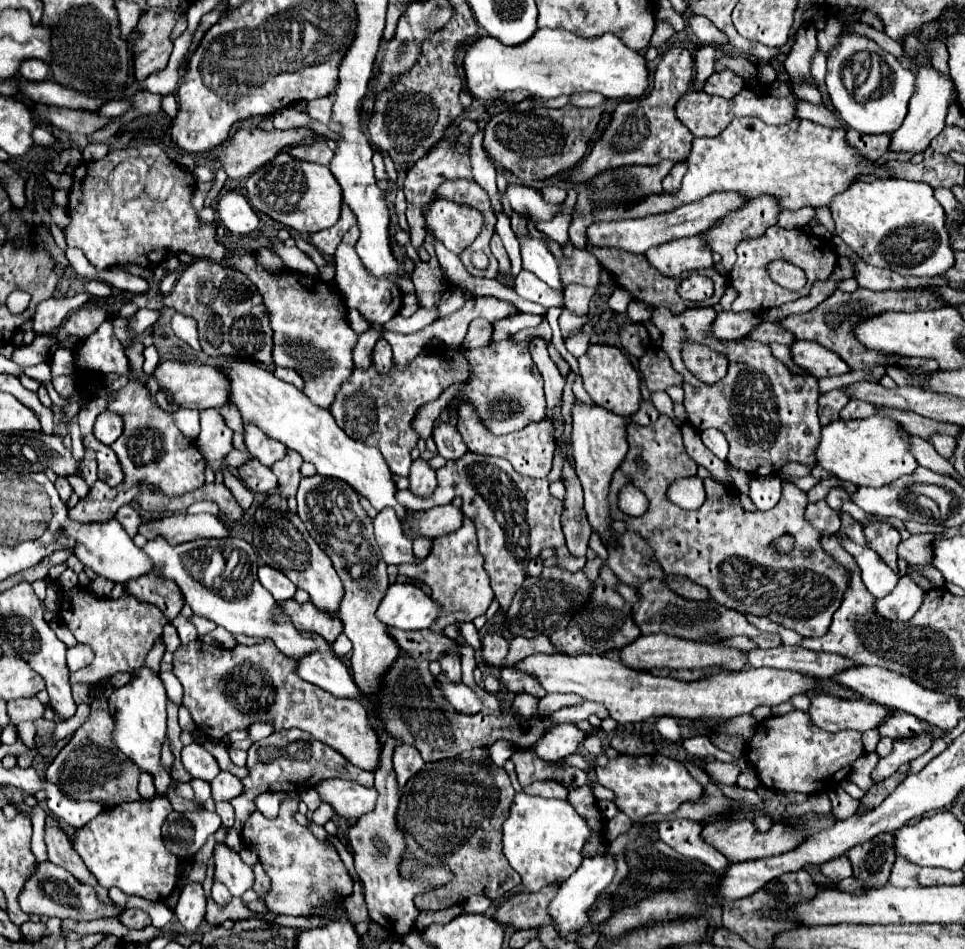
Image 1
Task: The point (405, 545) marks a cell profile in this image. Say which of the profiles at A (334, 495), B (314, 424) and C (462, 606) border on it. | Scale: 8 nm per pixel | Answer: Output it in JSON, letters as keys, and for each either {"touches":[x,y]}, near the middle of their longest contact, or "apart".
{"A":{"touches":[376,544]},"B":{"touches":[392,511]},"C":{"touches":[410,563]}}

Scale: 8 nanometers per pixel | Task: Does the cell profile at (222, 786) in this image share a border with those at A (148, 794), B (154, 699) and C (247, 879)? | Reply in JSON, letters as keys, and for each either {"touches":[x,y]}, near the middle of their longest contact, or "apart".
{"A":"apart","B":"apart","C":"apart"}

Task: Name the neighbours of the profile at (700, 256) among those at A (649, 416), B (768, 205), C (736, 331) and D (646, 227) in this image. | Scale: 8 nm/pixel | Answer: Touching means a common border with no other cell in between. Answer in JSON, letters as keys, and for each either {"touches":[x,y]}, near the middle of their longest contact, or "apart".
{"A":"apart","B":{"touches":[707,242]},"C":"apart","D":{"touches":[673,240]}}

